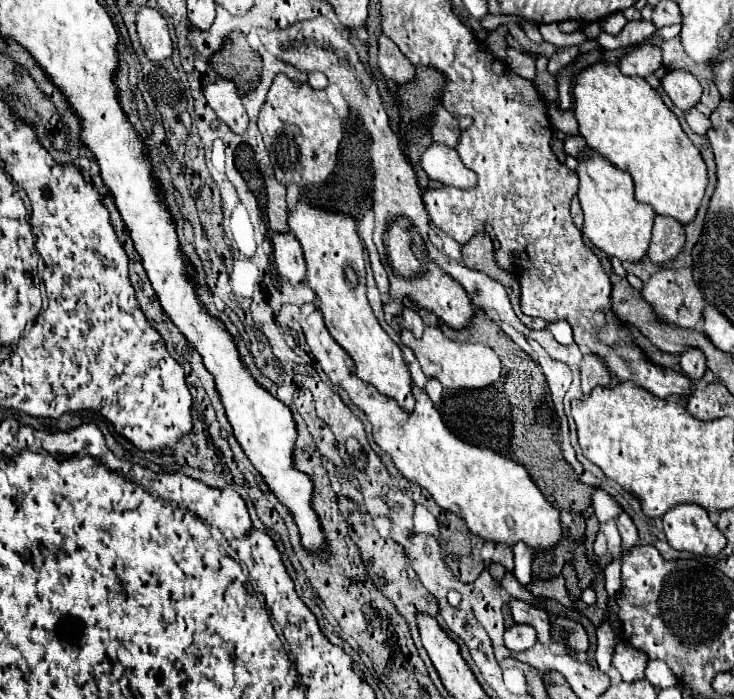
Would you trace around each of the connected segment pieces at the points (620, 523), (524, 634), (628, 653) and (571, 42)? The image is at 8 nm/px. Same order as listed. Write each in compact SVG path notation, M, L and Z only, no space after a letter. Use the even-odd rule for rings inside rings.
M622 512L618 518L616 518L616 526L618 526L618 532L622 536L622 552L628 552L636 542L638 542L638 532L636 532L636 526L634 522L630 520L630 516L626 512Z
M514 624L512 628L506 628L504 644L512 652L528 650L536 644L536 632L534 632L534 628L530 628L526 624Z
M620 640L614 652L614 668L622 674L622 680L640 680L644 678L644 670L648 664L648 656L638 648L632 648L629 643Z
M558 23L539 25L539 31L546 42L552 43L558 47L571 47L579 46L581 43L589 41L581 30L566 34L562 33L557 26Z

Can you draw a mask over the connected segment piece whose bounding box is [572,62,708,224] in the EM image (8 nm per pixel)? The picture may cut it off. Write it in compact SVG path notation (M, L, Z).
M598 62L578 72L574 90L574 116L578 122L578 132L586 138L588 146L606 158L618 170L624 170L632 176L636 186L636 200L650 204L656 214L670 216L680 224L688 224L694 220L700 200L704 196L708 176L706 164L700 156L700 150L692 144L692 140L684 134L674 112L662 102L660 94L640 76L624 76L616 64Z

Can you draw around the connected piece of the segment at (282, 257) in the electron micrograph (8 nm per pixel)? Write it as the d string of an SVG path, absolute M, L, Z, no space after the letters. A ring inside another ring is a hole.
M272 232L270 242L278 274L284 276L290 284L300 284L306 276L306 266L298 240L292 236L292 232Z

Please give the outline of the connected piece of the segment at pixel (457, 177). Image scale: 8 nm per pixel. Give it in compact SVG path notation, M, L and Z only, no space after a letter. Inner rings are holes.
M432 142L424 150L420 164L430 180L438 180L442 184L450 184L456 188L476 186L476 174L462 164L454 148Z

